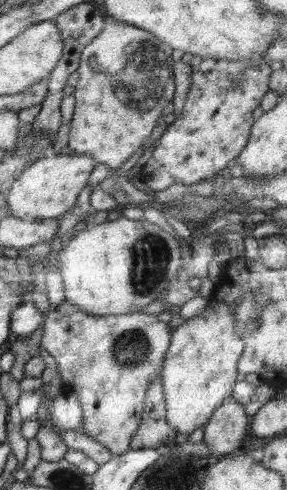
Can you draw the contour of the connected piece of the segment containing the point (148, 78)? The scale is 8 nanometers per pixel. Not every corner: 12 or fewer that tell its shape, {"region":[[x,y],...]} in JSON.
{"region":[[109,20],[83,49],[68,147],[113,171],[175,95],[173,49]]}

